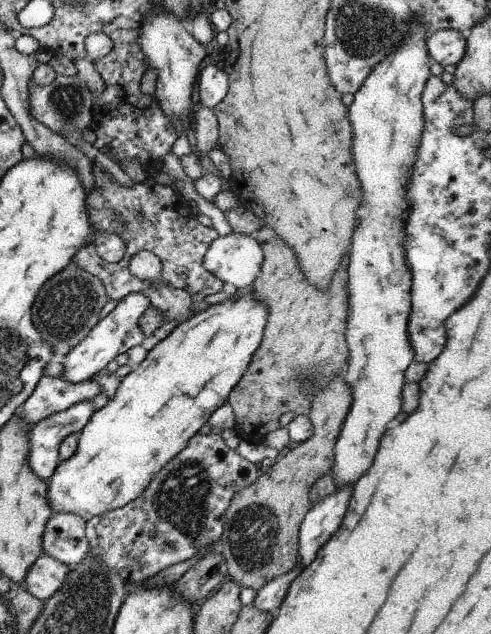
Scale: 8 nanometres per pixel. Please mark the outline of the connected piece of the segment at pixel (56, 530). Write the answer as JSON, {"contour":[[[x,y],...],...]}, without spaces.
{"contour":[[[55,512],[45,523],[42,552],[67,566],[77,564],[88,552],[85,521],[77,514]]]}

